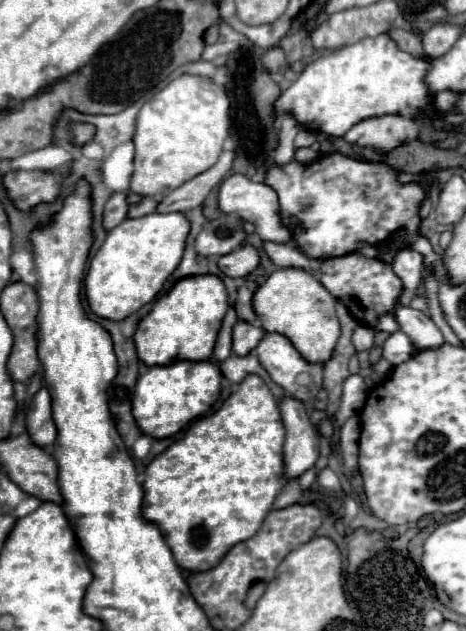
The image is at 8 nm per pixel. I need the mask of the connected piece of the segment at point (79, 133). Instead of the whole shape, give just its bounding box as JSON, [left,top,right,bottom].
[72,125,94,145]

